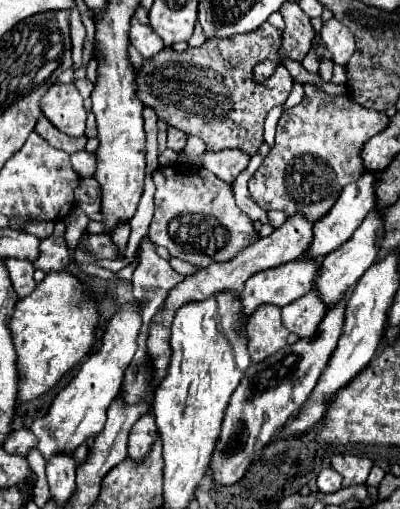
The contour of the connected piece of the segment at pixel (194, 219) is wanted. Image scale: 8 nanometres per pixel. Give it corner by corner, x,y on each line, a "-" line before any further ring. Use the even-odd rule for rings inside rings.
195,164
161,166
161,168
155,170
153,182
155,182
155,196
153,196
155,216
151,220
151,226
149,226
149,234
147,236
153,242
157,242
159,246
165,246
171,256
181,258
185,262
191,262
191,264
195,264
199,268
207,268
211,262
231,260
237,252
241,252
241,248
251,246
259,238
259,234
255,232
253,222
249,220
249,216
245,216
245,212
241,212
239,206
235,204
231,186
225,184
223,180
217,180
217,176
213,176
205,168
195,168
-
173,220
179,220
179,228
171,236
169,234
169,224

